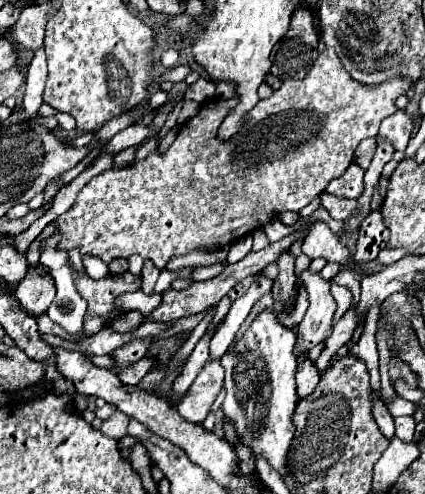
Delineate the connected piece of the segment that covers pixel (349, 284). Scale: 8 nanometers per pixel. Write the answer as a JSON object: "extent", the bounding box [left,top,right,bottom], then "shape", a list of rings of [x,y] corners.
{"extent":[330,269,362,305],"shape":[[[343,269],[334,278],[332,278],[330,282],[332,284],[346,286],[354,296],[354,299],[352,300],[352,305],[355,305],[358,302],[358,299],[360,299],[361,280],[362,276],[356,271]]]}

